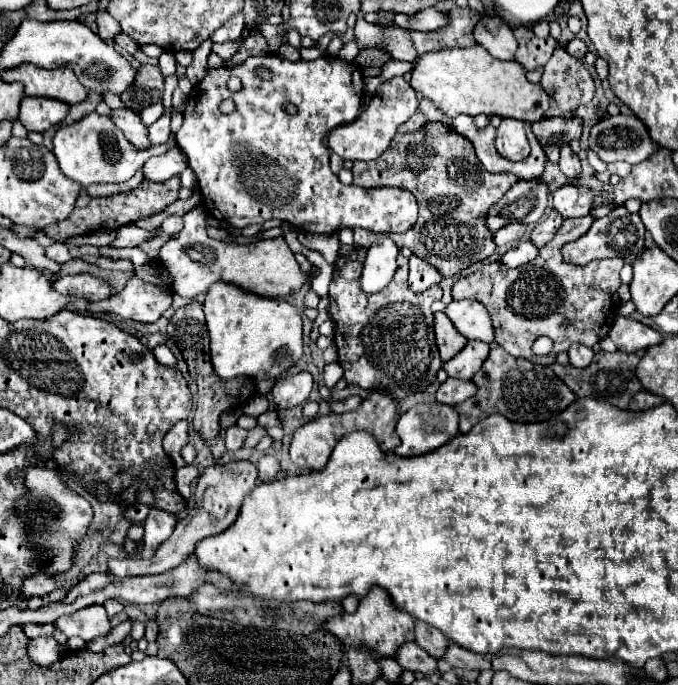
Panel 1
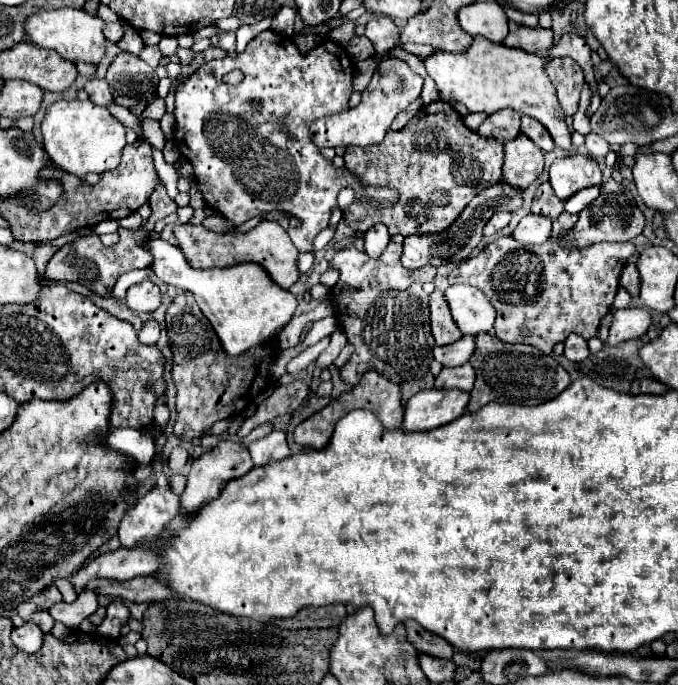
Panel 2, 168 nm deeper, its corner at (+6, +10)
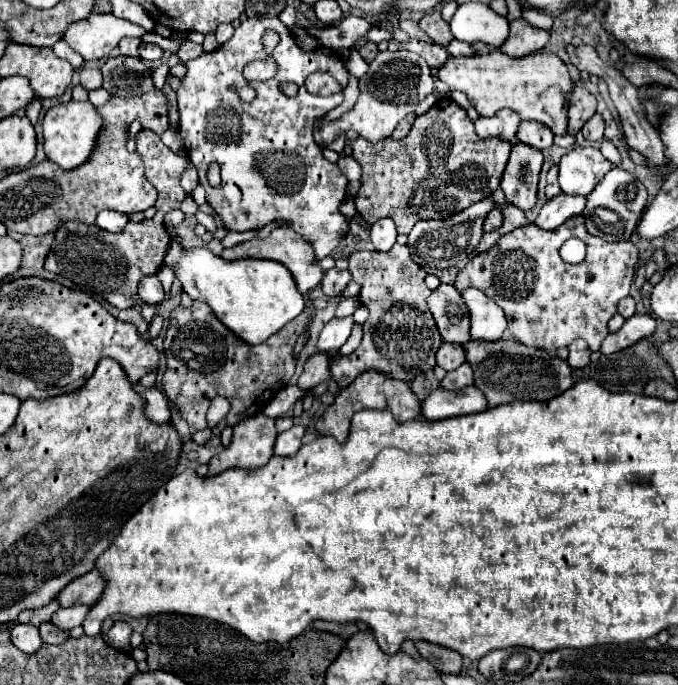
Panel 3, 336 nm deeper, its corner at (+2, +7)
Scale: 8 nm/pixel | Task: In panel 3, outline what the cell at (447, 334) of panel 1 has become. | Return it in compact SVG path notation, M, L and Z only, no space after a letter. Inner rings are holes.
M439 285L429 295L427 303L445 343L465 345L471 339L467 307L461 293L453 285Z

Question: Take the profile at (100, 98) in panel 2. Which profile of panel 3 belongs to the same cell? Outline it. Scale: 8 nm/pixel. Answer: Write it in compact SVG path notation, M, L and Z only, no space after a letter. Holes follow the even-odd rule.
M81 69L81 85L83 85L87 91L101 89L101 85L103 85L101 71L99 71L99 69Z

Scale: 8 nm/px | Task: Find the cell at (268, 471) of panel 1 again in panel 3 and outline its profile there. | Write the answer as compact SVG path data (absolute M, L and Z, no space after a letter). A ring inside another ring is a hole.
M291 427L289 431L281 433L275 441L275 447L273 447L273 455L279 455L279 457L285 457L285 455L295 455L301 447L301 437L305 433L305 427Z

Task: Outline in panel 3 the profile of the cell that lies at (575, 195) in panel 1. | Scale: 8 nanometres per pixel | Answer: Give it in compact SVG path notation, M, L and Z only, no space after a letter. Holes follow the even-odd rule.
M573 147L559 161L559 185L567 195L589 195L611 169L599 149Z

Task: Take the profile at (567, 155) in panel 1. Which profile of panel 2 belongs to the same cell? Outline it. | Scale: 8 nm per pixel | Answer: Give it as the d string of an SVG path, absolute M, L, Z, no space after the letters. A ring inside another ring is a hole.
M477 36L473 46L465 54L449 54L449 52L437 50L433 56L425 58L427 74L437 82L437 90L441 94L441 100L445 100L445 102L457 100L457 102L463 102L469 112L485 112L485 114L493 114L493 112L503 110L503 108L513 108L521 114L527 114L527 116L539 120L545 128L549 128L549 134L551 134L553 142L559 148L569 150L571 148L571 132L565 124L565 112L561 110L561 106L557 102L555 86L551 84L549 76L545 74L545 64L547 64L545 56L529 54L529 52L515 50L515 48L507 48L503 44L495 44L495 42L487 40L483 36Z

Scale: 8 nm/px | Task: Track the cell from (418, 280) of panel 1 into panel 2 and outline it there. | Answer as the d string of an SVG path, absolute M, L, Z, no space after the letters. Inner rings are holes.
M499 182L483 192L479 192L479 196L475 196L471 200L471 204L467 204L467 208L459 214L459 220L455 220L455 224L451 224L451 228L447 228L447 232L439 232L439 234L431 234L431 236L407 236L403 242L403 266L409 270L415 268L423 268L427 264L431 266L441 266L441 264L449 264L449 262L461 262L465 258L469 258L469 254L473 252L473 248L479 244L481 240L481 232L483 226L487 224L487 220L495 214L495 212L513 212L517 208L521 208L521 190L507 186L505 182Z

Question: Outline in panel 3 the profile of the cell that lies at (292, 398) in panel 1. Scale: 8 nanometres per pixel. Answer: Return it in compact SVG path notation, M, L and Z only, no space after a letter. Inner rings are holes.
M345 317L345 319L331 319L317 341L317 351L327 351L327 349L339 349L345 345L345 341L349 339L353 329L353 317Z

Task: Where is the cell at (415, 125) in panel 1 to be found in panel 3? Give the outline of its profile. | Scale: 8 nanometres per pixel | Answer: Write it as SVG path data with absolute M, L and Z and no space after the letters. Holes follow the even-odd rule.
M411 113L411 115L407 115L407 119L403 119L397 127L395 127L395 131L393 131L393 139L403 139L407 133L409 133L409 129L411 129L411 125L413 125L413 121L415 121L415 115Z

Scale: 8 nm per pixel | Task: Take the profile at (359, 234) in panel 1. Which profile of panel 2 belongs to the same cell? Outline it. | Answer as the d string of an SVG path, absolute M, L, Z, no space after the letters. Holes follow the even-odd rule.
M439 100L423 106L403 130L389 130L381 144L367 148L347 146L343 158L345 168L363 184L399 192L399 204L391 208L371 208L365 200L355 198L343 212L343 220L357 234L367 232L369 224L383 222L389 234L409 236L445 232L481 190L497 184L501 180L503 146L497 140L483 138L469 130L459 112L451 104Z

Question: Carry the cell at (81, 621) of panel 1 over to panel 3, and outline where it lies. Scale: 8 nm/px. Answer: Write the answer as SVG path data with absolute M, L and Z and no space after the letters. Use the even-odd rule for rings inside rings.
M75 605L75 607L67 607L67 609L59 609L59 611L55 611L55 615L53 615L53 623L59 627L59 629L65 629L65 631L69 631L69 629L73 629L73 627L77 627L77 625L81 625L83 621L85 621L85 617L87 617L87 613L89 613L89 605Z

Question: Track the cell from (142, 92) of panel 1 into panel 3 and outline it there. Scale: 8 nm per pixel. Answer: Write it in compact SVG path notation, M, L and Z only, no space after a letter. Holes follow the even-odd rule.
M117 55L107 59L101 73L103 89L107 89L113 97L133 97L155 91L151 71L141 63L139 57Z

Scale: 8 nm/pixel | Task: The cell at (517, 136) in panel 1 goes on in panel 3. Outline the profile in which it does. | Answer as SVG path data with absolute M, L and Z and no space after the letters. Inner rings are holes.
M501 109L493 117L479 117L475 121L475 131L479 137L499 137L505 141L513 141L517 137L521 117L511 109Z

